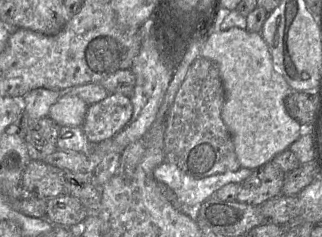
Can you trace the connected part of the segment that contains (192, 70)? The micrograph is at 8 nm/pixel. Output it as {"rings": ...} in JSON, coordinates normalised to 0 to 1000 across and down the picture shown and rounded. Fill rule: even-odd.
{"rings":[[[618,236],[587,283],[519,481],[509,561],[512,675],[578,734],[640,751],[739,717],[720,578],[689,502],[699,380],[668,262]]]}

